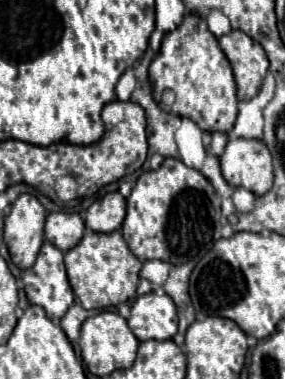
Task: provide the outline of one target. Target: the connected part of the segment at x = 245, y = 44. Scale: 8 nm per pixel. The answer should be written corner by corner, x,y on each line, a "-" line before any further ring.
231,30
223,38
219,38
219,46
231,62
237,82
237,98
251,100
259,92
263,76
269,68
265,50
259,42
255,42
241,30

